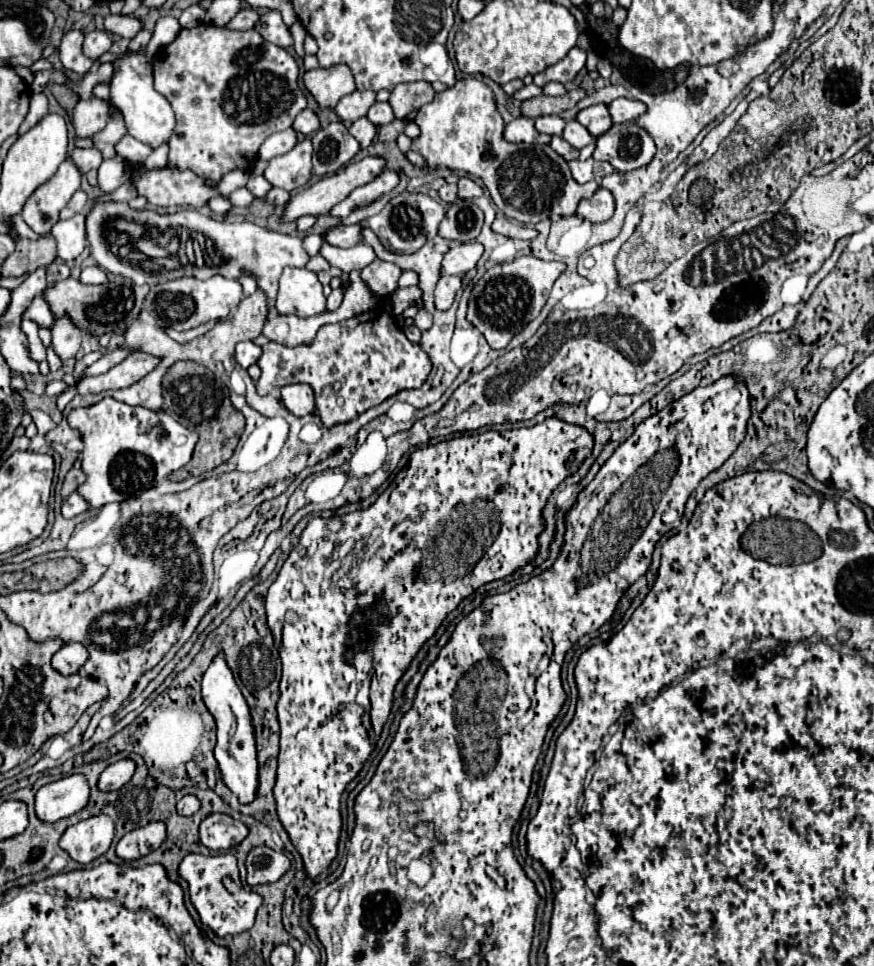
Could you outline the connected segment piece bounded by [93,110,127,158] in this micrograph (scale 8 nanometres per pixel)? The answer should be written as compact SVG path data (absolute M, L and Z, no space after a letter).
M115 110L113 116L109 116L107 126L93 136L95 148L103 154L103 158L115 158L115 156L117 156L115 144L117 144L125 134L127 134L125 124L119 124L119 110Z

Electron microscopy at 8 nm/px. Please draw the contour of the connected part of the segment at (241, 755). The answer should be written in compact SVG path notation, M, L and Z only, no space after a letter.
M219 654L207 672L203 674L203 702L207 710L213 714L217 722L217 746L215 746L215 760L221 770L221 778L227 788L239 798L241 804L249 804L257 792L257 748L255 748L255 730L249 706L223 658Z

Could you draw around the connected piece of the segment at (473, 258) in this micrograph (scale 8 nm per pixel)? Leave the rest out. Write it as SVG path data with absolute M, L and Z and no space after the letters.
M467 242L451 248L445 258L443 258L443 274L455 274L455 276L465 276L469 270L475 268L477 260L483 254L483 244L479 242Z

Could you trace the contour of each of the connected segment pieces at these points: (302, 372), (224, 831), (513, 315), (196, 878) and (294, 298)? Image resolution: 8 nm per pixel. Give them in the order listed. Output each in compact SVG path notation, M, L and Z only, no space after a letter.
M387 310L365 312L337 324L325 324L311 344L289 348L269 342L263 346L257 364L261 368L261 378L257 380L259 396L285 384L307 382L315 392L317 414L327 428L355 420L365 410L401 390L419 388L431 370L429 356L419 344L407 340Z
M211 814L201 822L199 834L203 846L211 850L227 850L241 844L249 830L241 820L235 820L229 814Z
M519 256L513 262L489 268L471 290L467 320L485 336L493 350L503 350L515 334L539 316L553 282L563 270L563 262L545 262L533 256Z
M187 854L187 858L183 858L183 862L179 864L179 876L189 884L191 902L199 912L201 922L207 924L217 936L235 936L253 926L255 912L261 906L261 896L257 892L243 890L237 860L233 854Z
M287 268L279 280L279 292L275 298L277 314L295 314L309 318L327 310L327 298L315 272L307 268Z

